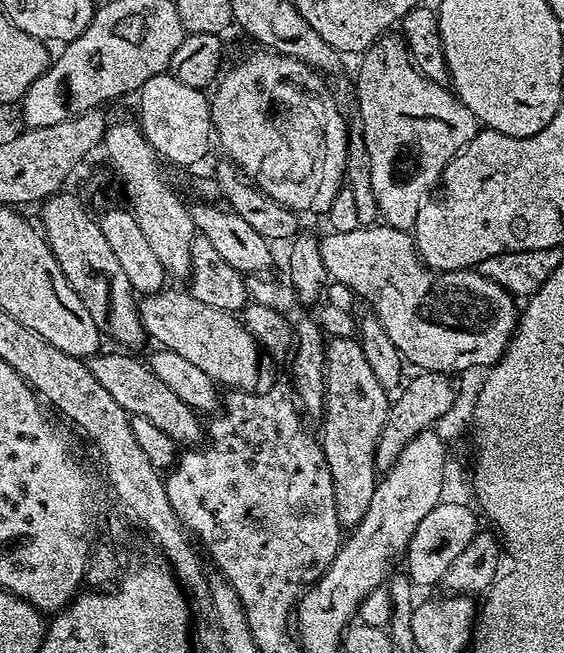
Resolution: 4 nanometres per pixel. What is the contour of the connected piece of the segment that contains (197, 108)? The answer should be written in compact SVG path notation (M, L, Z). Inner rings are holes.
M171 74L150 78L141 86L138 123L157 157L172 164L196 164L214 144L209 97L201 89L178 82Z

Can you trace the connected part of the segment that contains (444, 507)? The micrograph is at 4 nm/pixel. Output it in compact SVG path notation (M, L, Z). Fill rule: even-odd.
M444 500L422 518L422 523L415 530L406 553L408 575L417 587L430 586L443 581L451 563L462 554L480 530L475 515L477 516L477 513L474 508L472 510L460 502Z

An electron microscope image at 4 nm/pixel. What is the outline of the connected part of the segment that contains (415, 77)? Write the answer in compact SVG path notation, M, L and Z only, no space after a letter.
M385 34L374 41L359 57L354 95L362 114L364 141L370 153L370 178L379 215L387 227L412 230L416 227L418 210L433 195L432 187L441 183L444 167L475 138L478 121L455 92L445 85L435 84L417 70L403 35L392 35Z

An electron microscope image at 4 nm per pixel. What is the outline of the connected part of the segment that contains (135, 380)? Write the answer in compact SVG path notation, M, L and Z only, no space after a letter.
M124 350L115 351L105 351L87 361L94 378L98 378L100 385L113 396L114 402L118 402L118 406L122 406L122 410L126 410L130 417L146 418L152 425L158 426L158 430L162 430L162 434L169 436L177 446L199 445L202 440L202 420L198 413L173 394L143 359L135 360L132 357L135 355Z

